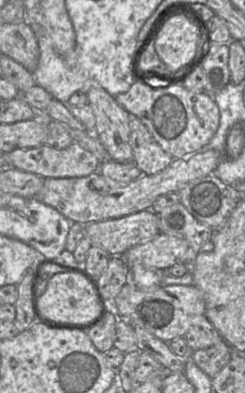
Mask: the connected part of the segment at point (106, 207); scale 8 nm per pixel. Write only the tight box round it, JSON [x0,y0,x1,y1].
[37,150,221,226]

